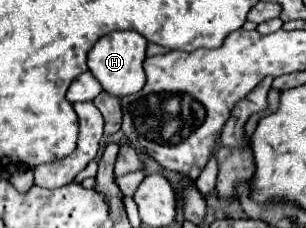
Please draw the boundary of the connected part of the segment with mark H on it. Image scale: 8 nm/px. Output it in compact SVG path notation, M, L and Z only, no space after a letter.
M114 31L110 35L104 35L102 39L96 41L96 45L88 53L88 69L100 81L104 91L108 91L116 97L132 95L132 93L140 91L146 83L144 69L142 69L146 45L148 45L148 41L136 31Z

